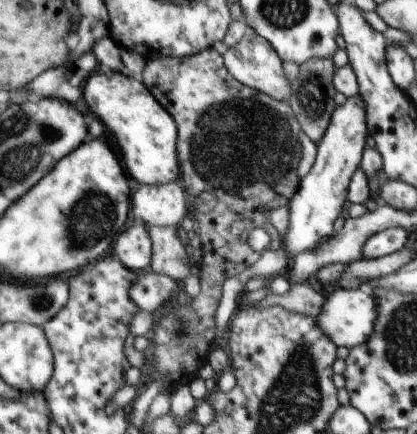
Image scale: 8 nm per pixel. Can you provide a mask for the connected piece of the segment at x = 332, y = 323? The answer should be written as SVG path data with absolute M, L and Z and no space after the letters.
M365 288L343 289L326 298L321 315L317 318L321 331L337 346L348 350L366 342L373 333L378 314L378 303L372 291Z

